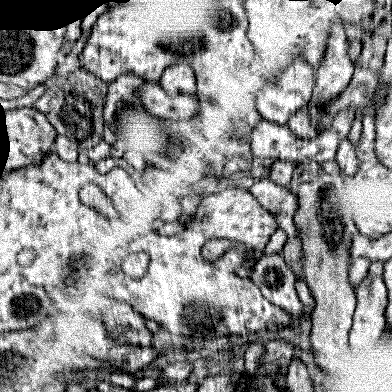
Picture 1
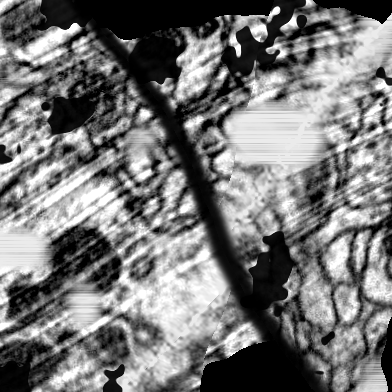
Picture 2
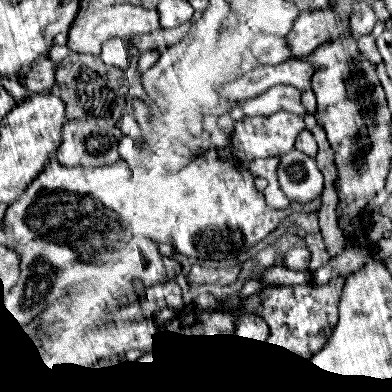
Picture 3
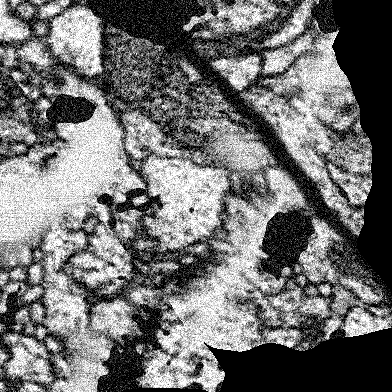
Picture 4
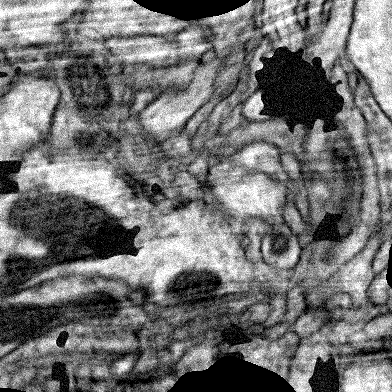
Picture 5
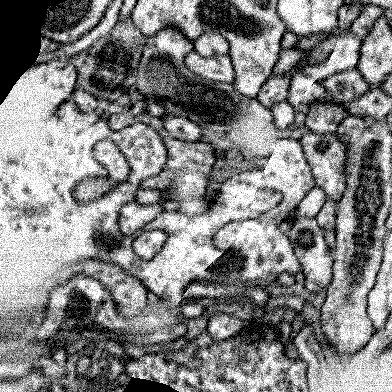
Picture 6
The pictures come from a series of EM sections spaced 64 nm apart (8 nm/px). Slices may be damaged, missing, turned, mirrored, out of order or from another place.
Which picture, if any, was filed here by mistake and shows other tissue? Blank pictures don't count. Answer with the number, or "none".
4

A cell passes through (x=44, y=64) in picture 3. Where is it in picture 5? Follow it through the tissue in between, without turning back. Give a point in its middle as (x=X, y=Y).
(x=26, y=62)

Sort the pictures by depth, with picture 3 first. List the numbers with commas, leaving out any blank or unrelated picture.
3, 5, 2, 1, 6

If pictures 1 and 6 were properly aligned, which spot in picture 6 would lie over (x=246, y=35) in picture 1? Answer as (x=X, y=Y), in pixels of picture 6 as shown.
(x=279, y=17)

